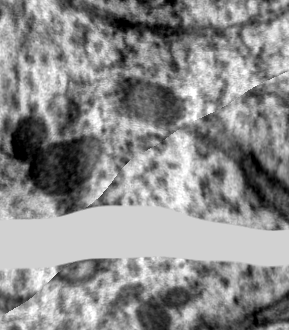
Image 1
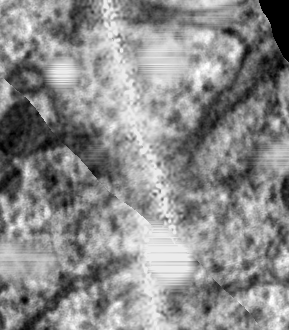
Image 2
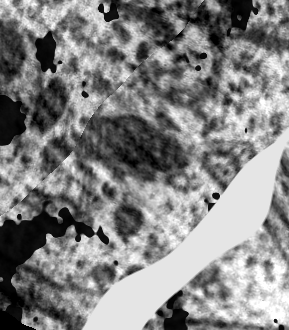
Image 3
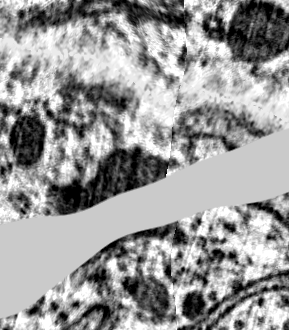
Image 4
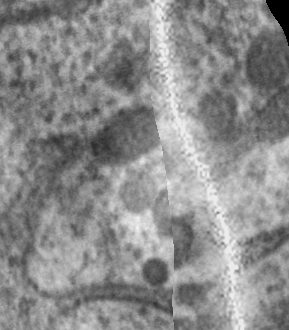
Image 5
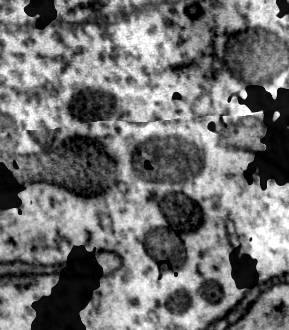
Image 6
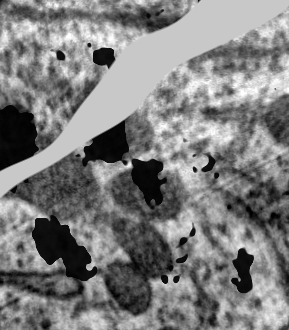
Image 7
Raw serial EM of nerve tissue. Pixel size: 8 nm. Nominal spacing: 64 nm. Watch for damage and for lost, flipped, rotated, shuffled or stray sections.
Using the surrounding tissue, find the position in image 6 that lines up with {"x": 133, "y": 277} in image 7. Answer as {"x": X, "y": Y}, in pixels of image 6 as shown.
{"x": 169, "y": 238}

